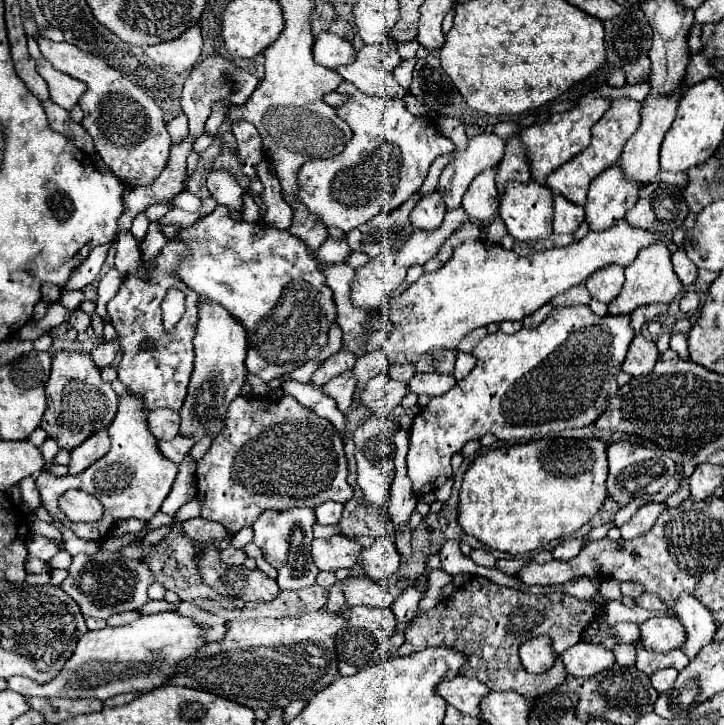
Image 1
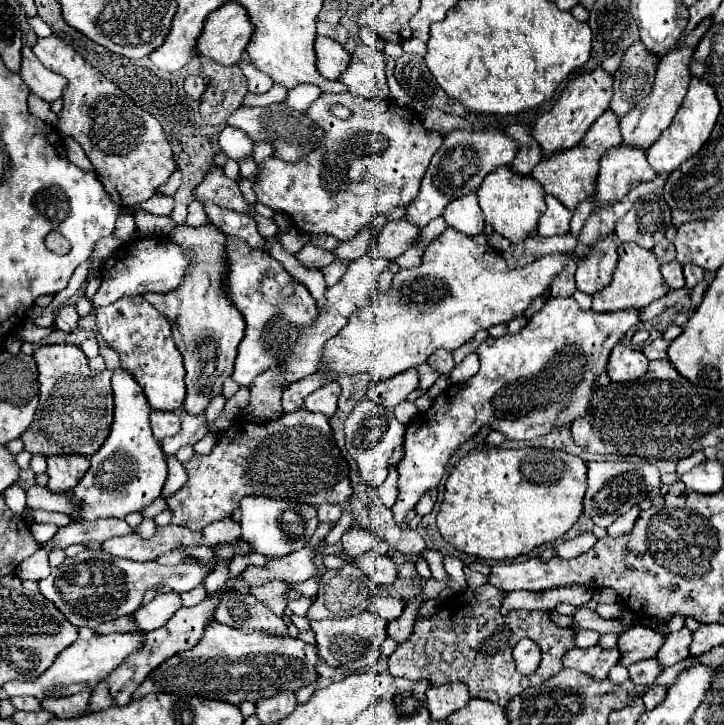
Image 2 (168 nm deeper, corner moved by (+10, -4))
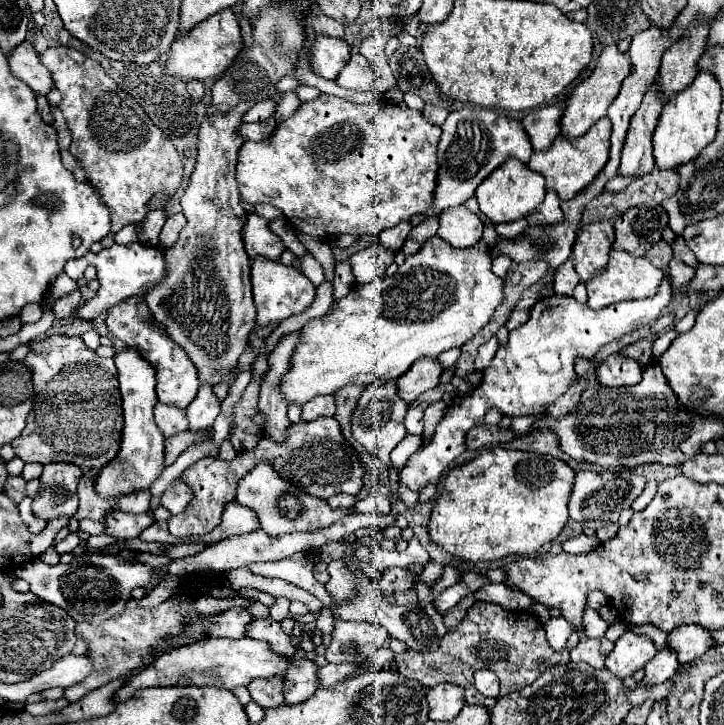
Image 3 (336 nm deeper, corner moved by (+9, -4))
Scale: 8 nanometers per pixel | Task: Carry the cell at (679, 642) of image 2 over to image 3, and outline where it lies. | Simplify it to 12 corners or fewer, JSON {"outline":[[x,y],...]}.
{"outline":[[663,648],[645,664],[643,682],[649,686],[677,672],[677,654]]}

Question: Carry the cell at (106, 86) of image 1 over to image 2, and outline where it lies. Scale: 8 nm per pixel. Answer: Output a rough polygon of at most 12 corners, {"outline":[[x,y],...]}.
{"outline":[[64,40],[32,52],[68,80],[58,130],[122,208],[176,168],[160,122]]}

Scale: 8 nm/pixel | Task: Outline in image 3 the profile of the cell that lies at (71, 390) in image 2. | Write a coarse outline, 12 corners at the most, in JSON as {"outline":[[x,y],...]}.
{"outline":[[79,336],[29,344],[23,462],[101,470],[121,448],[117,368]]}

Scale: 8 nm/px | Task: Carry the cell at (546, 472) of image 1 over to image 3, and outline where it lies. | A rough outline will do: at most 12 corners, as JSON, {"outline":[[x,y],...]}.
{"outline":[[487,448],[453,468],[429,536],[465,562],[537,554],[575,470]]}

